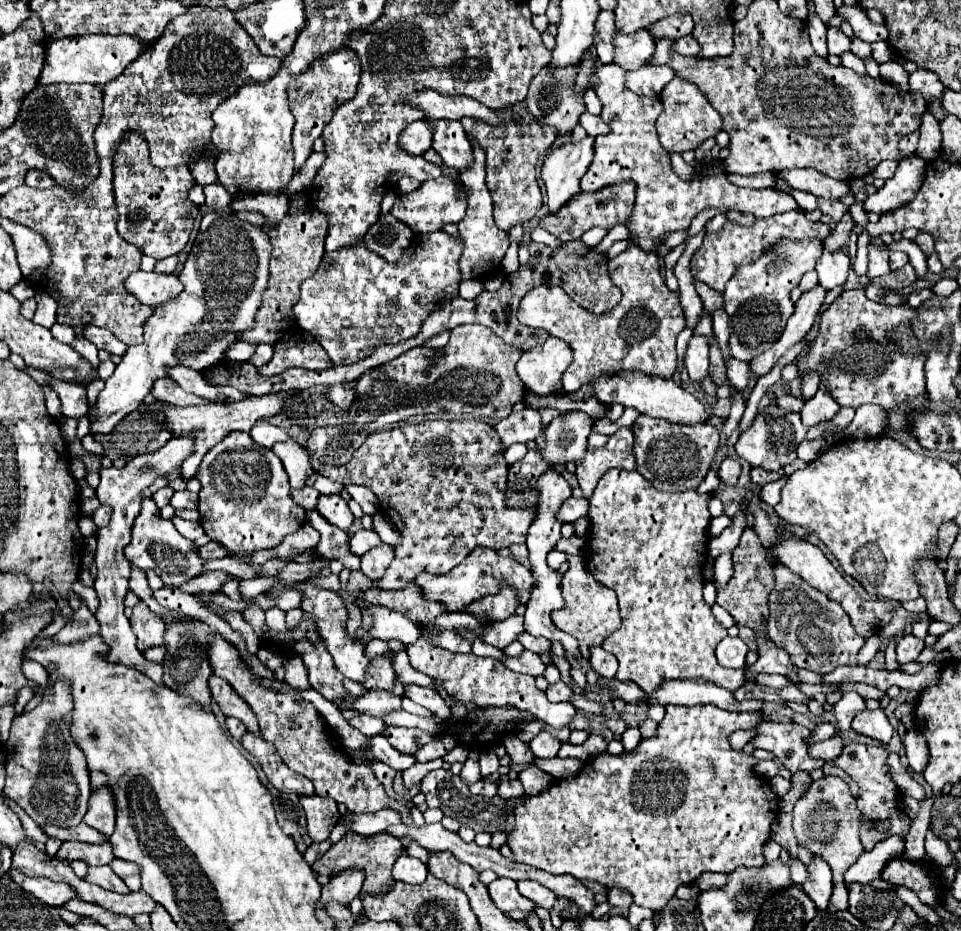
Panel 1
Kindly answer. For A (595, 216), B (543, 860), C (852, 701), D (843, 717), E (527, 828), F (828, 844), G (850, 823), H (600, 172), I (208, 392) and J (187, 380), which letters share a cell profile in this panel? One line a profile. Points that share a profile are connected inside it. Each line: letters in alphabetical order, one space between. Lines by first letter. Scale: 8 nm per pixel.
A
B E
C D
F G
H
I J

